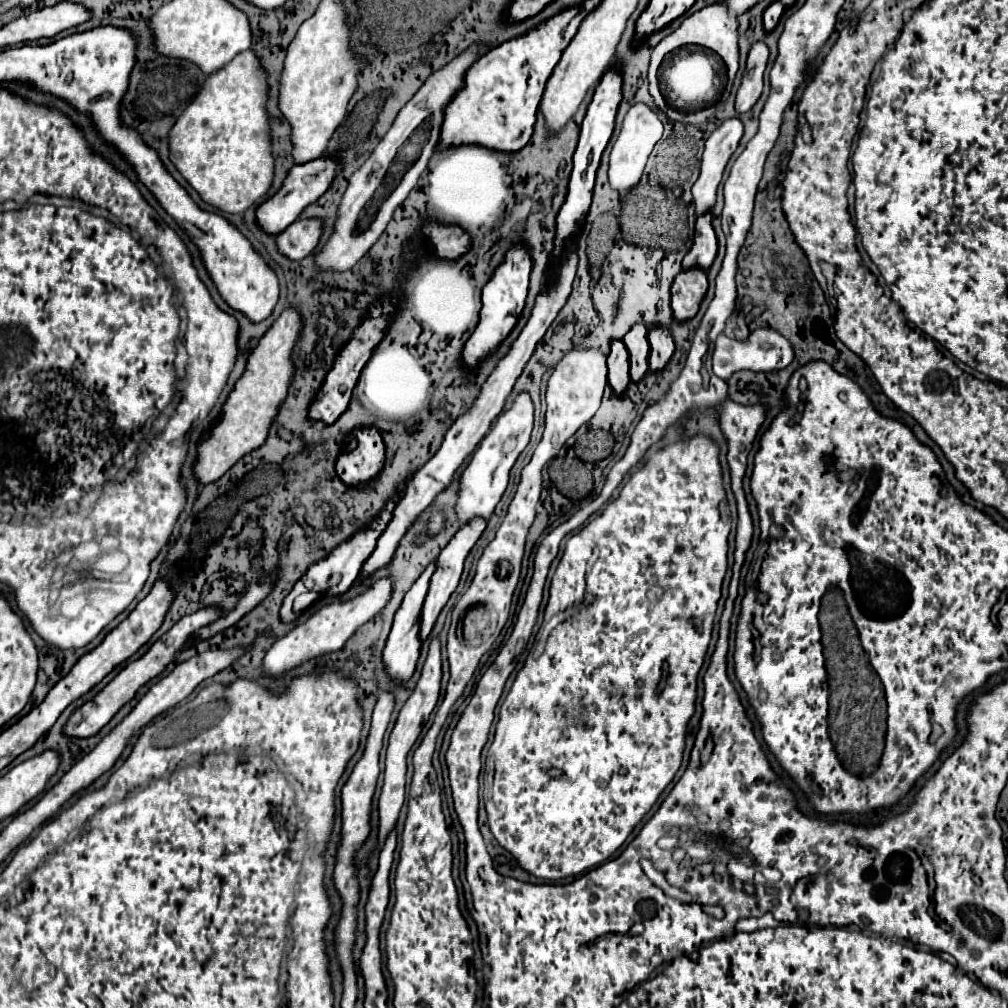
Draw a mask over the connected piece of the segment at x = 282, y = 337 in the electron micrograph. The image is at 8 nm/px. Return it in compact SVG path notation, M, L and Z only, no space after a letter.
M288 308L280 314L280 318L272 324L272 328L260 338L256 348L250 352L244 374L238 378L234 390L230 392L228 400L222 406L222 416L210 430L208 440L196 448L196 464L192 468L192 474L202 486L216 482L242 456L260 448L260 444L266 442L266 432L274 420L274 414L278 412L278 406L286 398L294 374L290 354L300 330L302 330L300 314L294 308Z

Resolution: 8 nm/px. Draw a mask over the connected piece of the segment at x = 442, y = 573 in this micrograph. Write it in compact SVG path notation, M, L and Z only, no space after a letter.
M474 518L474 520L466 522L466 524L462 524L462 526L458 528L458 532L452 536L452 540L446 544L446 548L440 552L438 562L436 562L436 572L434 572L434 576L432 576L432 580L430 580L430 590L428 590L424 608L422 608L422 632L420 632L422 640L428 638L432 626L434 626L438 614L440 614L440 610L442 610L444 604L448 602L450 594L456 590L456 586L458 586L458 582L460 582L460 576L462 576L464 560L466 560L470 548L472 548L472 546L476 544L476 540L480 538L480 534L484 532L484 528L486 528L486 520L484 520L484 518Z

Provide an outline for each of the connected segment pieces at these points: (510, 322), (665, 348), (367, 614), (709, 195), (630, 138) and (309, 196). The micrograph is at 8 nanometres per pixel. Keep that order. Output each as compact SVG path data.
M516 242L506 254L502 264L494 270L494 274L490 276L490 280L486 282L484 290L482 290L482 310L480 310L480 322L476 326L476 330L472 332L472 336L468 338L466 346L464 346L464 354L462 354L462 362L468 368L478 368L478 364L490 356L490 352L504 340L504 336L510 334L510 330L514 328L524 302L526 302L526 294L528 294L528 278L530 278L530 270L532 270L532 256L530 256L530 248L526 242Z
M650 326L648 328L648 342L650 342L648 364L650 364L650 370L658 372L668 364L668 360L674 354L674 340L672 340L672 334L668 328Z
M382 578L378 582L372 582L372 586L368 590L364 590L362 594L358 594L350 600L334 600L334 602L322 606L304 624L294 626L286 636L278 638L272 644L272 648L266 652L266 658L264 658L264 670L272 676L280 676L280 674L292 670L294 666L298 666L304 660L340 650L344 646L344 642L362 624L366 624L370 618L374 618L388 604L388 600L392 598L392 590L394 590L392 578Z
M740 118L724 120L706 140L706 148L702 154L702 170L698 180L692 186L692 196L696 202L696 214L710 212L716 202L716 188L722 180L724 168L738 148L742 138L742 122Z
M638 102L634 104L626 118L624 118L624 124L622 124L622 130L620 130L620 136L618 140L614 142L612 146L612 152L610 152L610 170L608 170L608 178L610 178L610 184L614 190L620 190L620 192L628 192L630 188L634 188L644 172L644 166L646 166L646 160L654 148L654 144L662 138L662 122L658 120L656 112L644 104L644 102Z
M318 158L318 160L312 160L312 162L300 164L300 166L292 166L288 170L284 182L282 182L282 188L256 208L256 224L266 234L280 234L282 230L286 230L288 224L292 224L298 218L298 214L308 204L316 202L330 188L330 182L334 180L338 170L340 170L340 162L328 160L328 158Z

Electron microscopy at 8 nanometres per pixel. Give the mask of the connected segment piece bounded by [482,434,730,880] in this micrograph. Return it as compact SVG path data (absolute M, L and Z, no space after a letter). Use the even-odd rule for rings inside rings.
M696 434L686 440L670 442L662 450L654 452L648 462L630 476L630 480L620 490L618 498L612 500L602 514L592 518L580 532L576 532L564 548L564 554L560 558L560 564L552 576L550 582L550 600L546 606L546 616L554 616L558 612L570 610L570 616L562 620L548 636L544 654L538 658L528 656L522 670L516 674L516 680L500 708L500 720L496 724L494 742L488 750L492 765L487 769L494 770L494 776L490 780L488 792L484 788L482 798L488 812L488 824L498 840L498 844L508 850L518 864L532 876L544 878L544 880L562 880L568 876L584 874L586 870L592 870L594 866L608 860L630 836L630 832L636 828L636 824L650 812L658 796L664 792L664 788L672 782L676 776L680 764L682 764L682 752L684 752L684 736L686 726L696 710L696 684L698 684L698 672L704 664L704 656L712 638L712 624L722 594L722 582L728 568L728 536L730 536L730 524L724 522L720 516L720 502L726 498L724 484L722 484L722 468L718 460L718 446L704 434ZM650 588L662 588L664 594L660 600L650 602L648 590ZM672 656L672 686L662 684L662 666Z

